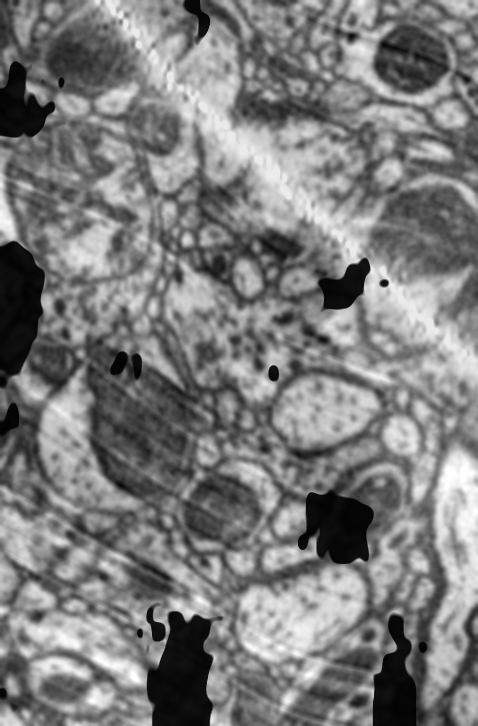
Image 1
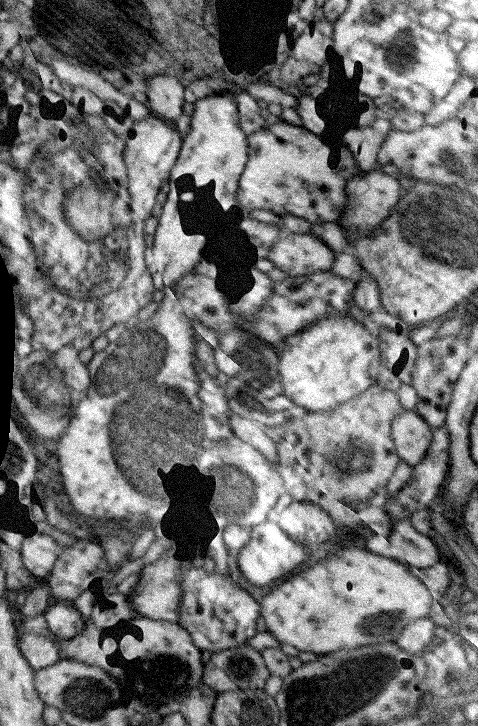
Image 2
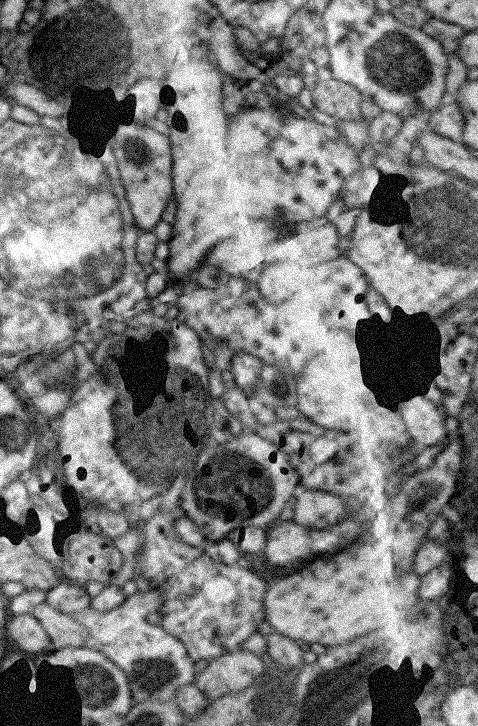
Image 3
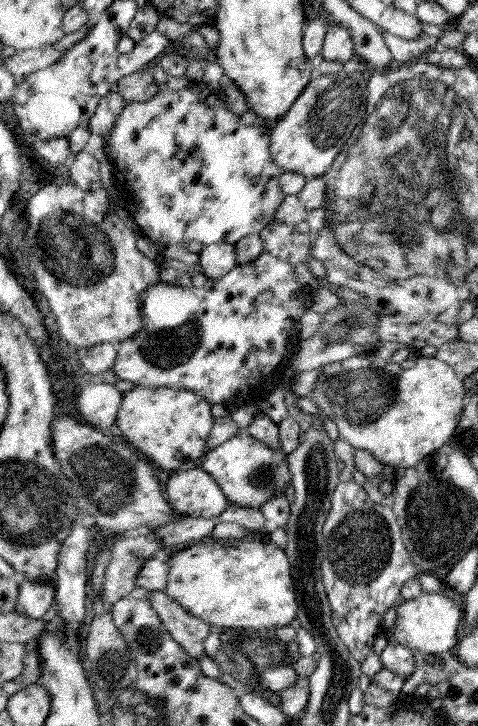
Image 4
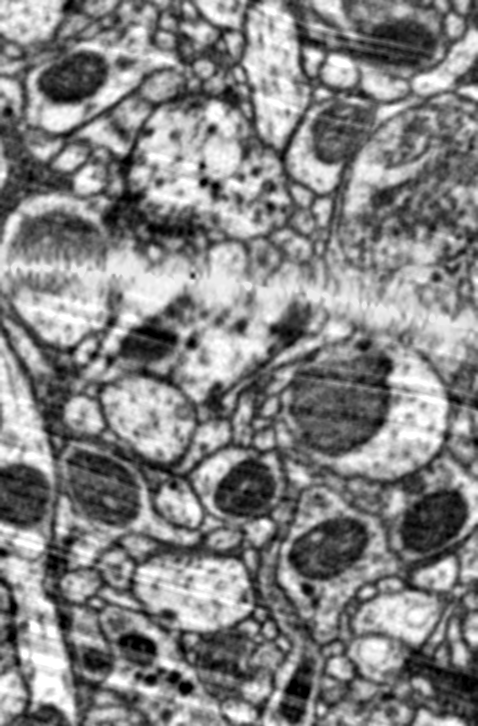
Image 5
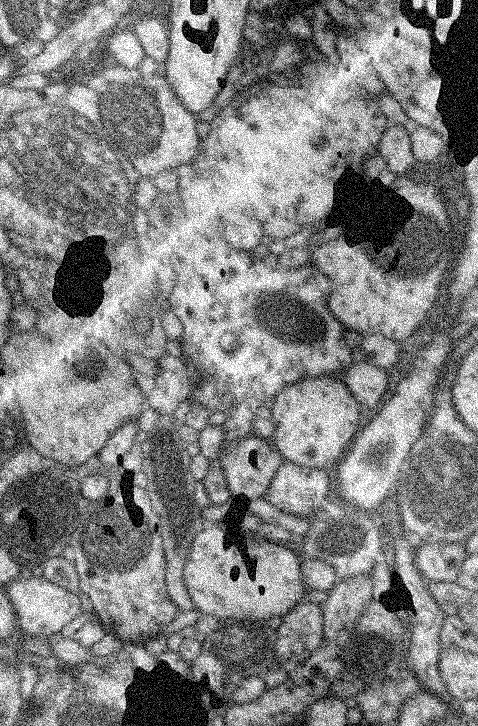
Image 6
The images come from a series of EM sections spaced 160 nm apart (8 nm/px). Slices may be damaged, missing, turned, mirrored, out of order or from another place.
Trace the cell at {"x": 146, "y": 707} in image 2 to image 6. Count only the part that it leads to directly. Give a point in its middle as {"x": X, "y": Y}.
{"x": 44, "y": 609}

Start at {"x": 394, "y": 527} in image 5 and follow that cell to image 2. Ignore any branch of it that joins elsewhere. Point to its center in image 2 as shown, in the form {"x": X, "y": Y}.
{"x": 40, "y": 553}

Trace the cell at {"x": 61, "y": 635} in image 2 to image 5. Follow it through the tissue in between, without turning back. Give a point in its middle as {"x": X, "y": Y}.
{"x": 439, "y": 577}

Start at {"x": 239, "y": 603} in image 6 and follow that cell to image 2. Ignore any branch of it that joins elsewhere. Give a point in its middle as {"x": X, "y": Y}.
{"x": 354, "y": 599}

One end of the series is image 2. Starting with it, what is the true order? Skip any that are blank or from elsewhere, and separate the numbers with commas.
2, 3, 1, 5, 4, 6

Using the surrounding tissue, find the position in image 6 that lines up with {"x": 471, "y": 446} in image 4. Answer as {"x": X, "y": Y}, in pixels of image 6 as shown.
{"x": 9, "y": 451}

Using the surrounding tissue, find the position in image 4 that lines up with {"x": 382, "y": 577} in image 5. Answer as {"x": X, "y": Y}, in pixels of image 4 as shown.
{"x": 397, "y": 585}

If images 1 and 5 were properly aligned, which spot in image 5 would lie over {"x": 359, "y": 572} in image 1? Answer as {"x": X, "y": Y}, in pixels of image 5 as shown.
{"x": 117, "y": 562}

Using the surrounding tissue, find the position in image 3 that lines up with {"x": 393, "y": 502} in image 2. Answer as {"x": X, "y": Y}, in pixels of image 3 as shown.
{"x": 417, "y": 497}

